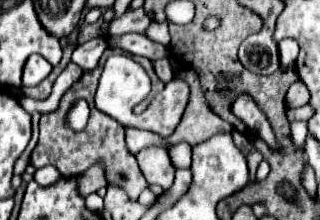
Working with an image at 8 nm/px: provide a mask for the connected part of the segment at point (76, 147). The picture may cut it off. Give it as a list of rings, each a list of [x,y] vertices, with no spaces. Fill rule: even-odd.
[[[109,52],[105,56],[103,53],[99,61],[99,68],[95,68],[93,72],[83,74],[83,78],[69,92],[63,94],[55,112],[49,112],[49,114],[43,114],[41,116],[41,122],[39,122],[41,136],[39,136],[37,148],[33,150],[31,164],[35,168],[43,168],[47,164],[53,164],[67,178],[67,176],[79,176],[89,166],[93,166],[95,162],[103,160],[105,166],[107,166],[107,180],[109,180],[109,184],[117,184],[131,198],[137,198],[147,188],[147,180],[143,178],[143,172],[139,170],[135,156],[131,156],[127,152],[127,146],[125,146],[125,128],[119,122],[115,122],[113,118],[109,118],[103,112],[99,112],[95,108],[95,102],[93,102],[95,90],[97,90],[97,82],[99,82],[99,74],[101,74],[107,56],[109,56]],[[79,98],[85,98],[89,102],[91,116],[89,116],[87,126],[83,130],[75,132],[75,130],[69,130],[69,126],[65,126],[65,116],[67,116],[69,108],[73,106],[73,102],[77,102]]]

